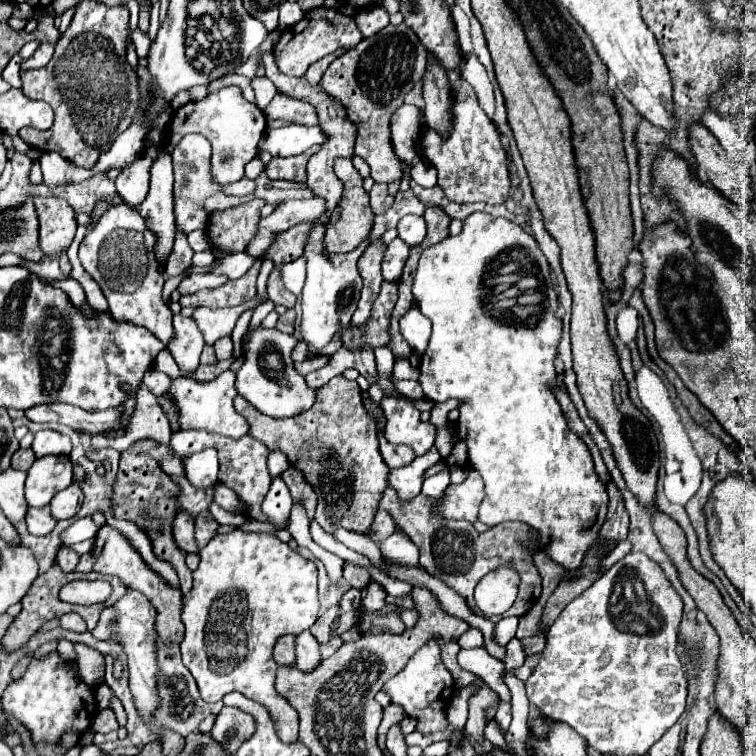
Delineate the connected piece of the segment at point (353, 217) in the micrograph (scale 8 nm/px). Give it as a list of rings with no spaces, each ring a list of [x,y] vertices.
[[[338,158],[334,163],[334,171],[340,176],[340,180],[345,186],[341,202],[339,202],[341,214],[339,214],[339,220],[335,224],[327,224],[323,242],[327,246],[325,248],[327,254],[339,254],[339,252],[343,254],[343,252],[355,250],[361,244],[361,240],[370,232],[375,214],[371,210],[369,194],[363,190],[363,179],[354,168],[351,159]]]

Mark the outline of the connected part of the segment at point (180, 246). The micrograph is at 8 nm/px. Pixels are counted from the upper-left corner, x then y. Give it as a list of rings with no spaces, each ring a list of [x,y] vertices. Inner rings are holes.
[[[177,232],[171,258],[167,260],[167,266],[165,266],[165,274],[167,274],[167,276],[181,274],[185,268],[191,266],[191,256],[193,256],[193,250],[191,250],[191,246],[187,244],[187,236]]]

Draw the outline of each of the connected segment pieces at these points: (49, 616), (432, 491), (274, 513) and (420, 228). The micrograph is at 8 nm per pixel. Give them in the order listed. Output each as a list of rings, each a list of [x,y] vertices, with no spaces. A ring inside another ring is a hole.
[[[55,562],[47,572],[39,574],[39,578],[33,582],[33,586],[29,588],[29,592],[27,592],[25,598],[21,600],[23,610],[15,616],[13,624],[9,626],[7,634],[3,636],[3,640],[1,640],[3,650],[5,650],[5,652],[15,652],[15,650],[23,648],[23,646],[29,642],[29,638],[31,638],[45,622],[49,622],[49,620],[53,620],[53,618],[61,618],[65,612],[77,612],[77,614],[87,622],[87,630],[93,630],[93,628],[97,626],[97,620],[99,620],[99,614],[101,614],[101,610],[103,610],[103,604],[93,604],[93,606],[69,606],[69,604],[65,604],[65,602],[59,600],[59,590],[61,590],[61,586],[65,586],[67,582],[73,582],[73,580],[95,581],[101,580],[101,578],[113,586],[113,596],[111,596],[109,602],[115,604],[121,596],[125,596],[127,586],[115,576],[97,574],[97,572],[91,572],[91,574],[79,574],[79,572],[75,572],[75,574],[63,574],[63,570],[61,570],[61,568],[57,566],[57,562]]]
[[[443,470],[443,472],[437,472],[429,478],[425,478],[421,492],[427,496],[433,496],[433,498],[439,498],[439,496],[443,496],[447,486],[449,486],[449,470]]]
[[[279,475],[272,481],[272,484],[261,504],[263,512],[273,520],[273,522],[279,522],[279,524],[287,524],[289,522],[289,510],[292,507],[292,497],[289,489]]]
[[[409,214],[397,224],[397,230],[399,230],[399,238],[403,242],[407,242],[409,246],[419,246],[425,238],[427,226],[425,226],[425,220],[421,216]]]

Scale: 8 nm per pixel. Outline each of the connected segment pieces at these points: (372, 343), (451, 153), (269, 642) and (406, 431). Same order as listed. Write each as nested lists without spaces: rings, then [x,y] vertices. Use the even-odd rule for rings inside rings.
[[[383,282],[367,322],[361,326],[347,326],[341,332],[341,344],[347,350],[357,350],[357,348],[375,350],[379,346],[389,346],[391,340],[389,318],[395,302],[397,302],[397,282]]]
[[[451,74],[453,86],[453,130],[447,140],[443,140],[435,130],[425,130],[421,138],[423,156],[437,168],[439,186],[451,202],[485,202],[503,204],[511,182],[507,172],[507,154],[501,146],[501,136],[495,124],[481,110],[473,88],[463,80],[461,74]]]
[[[243,530],[213,536],[209,544],[199,550],[199,558],[201,562],[193,572],[193,588],[183,596],[181,608],[185,636],[179,648],[183,664],[193,674],[205,702],[217,702],[229,692],[241,692],[245,698],[265,704],[275,718],[279,738],[283,738],[283,742],[293,742],[299,732],[299,716],[279,698],[279,694],[275,694],[275,670],[279,666],[273,660],[273,646],[281,636],[297,636],[317,620],[319,598],[315,564],[293,552],[289,544],[273,534]]]
[[[383,396],[381,408],[387,418],[385,436],[391,444],[411,446],[417,456],[423,456],[435,444],[435,426],[421,422],[421,412],[401,396]]]

